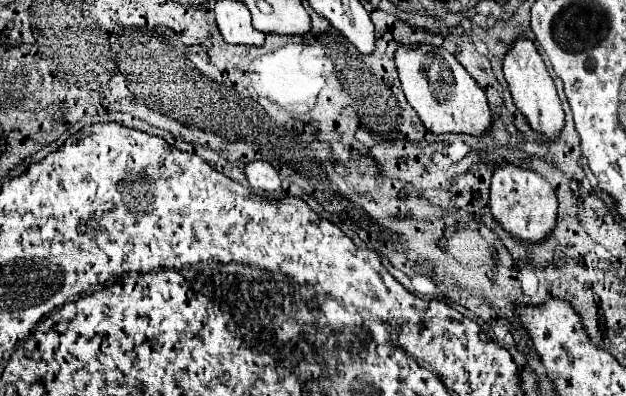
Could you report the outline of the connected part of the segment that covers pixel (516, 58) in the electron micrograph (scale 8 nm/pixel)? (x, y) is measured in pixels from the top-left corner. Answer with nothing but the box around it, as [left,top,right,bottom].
[504,38,564,140]

